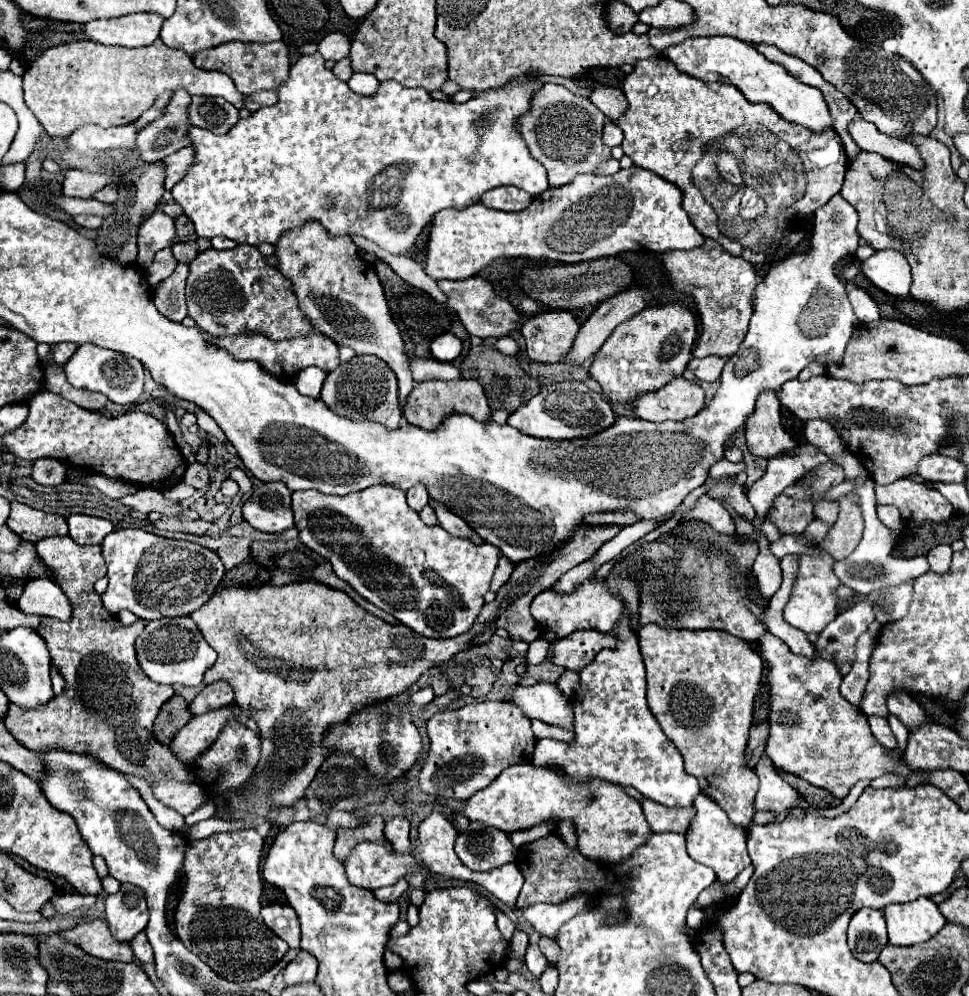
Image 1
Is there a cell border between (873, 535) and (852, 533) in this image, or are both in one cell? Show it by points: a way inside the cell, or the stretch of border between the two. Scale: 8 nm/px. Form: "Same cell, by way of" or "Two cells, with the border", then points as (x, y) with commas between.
Two cells, with the border (835, 560), (846, 559), (848, 555), (851, 555), (856, 550), (856, 547), (858, 547), (862, 540), (865, 521), (858, 505)

